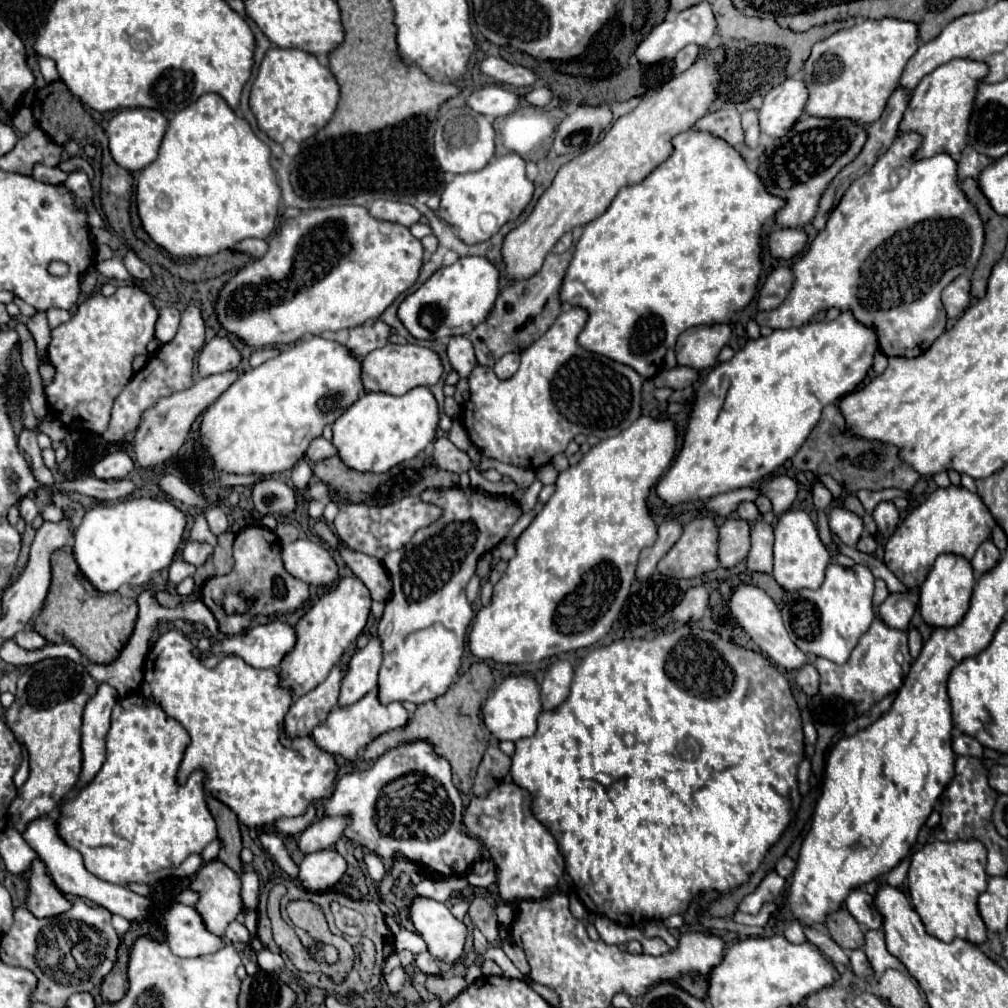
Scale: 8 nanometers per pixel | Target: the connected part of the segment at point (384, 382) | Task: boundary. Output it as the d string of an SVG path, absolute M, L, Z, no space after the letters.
M388 343L368 353L362 359L362 383L366 391L384 391L390 395L404 395L418 385L424 385L424 387L436 385L442 373L444 373L444 367L442 367L440 355L428 347L420 347L414 343L406 343L406 345Z

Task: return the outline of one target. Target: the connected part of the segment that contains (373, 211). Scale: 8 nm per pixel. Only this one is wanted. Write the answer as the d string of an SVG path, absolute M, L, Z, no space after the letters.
M386 199L374 201L370 205L370 215L378 217L378 219L400 223L400 225L406 225L406 227L412 227L422 217L422 213L414 205L398 203L398 201L386 201Z

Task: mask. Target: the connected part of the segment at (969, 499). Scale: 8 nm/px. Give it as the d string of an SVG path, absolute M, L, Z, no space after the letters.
M950 485L946 489L938 487L924 503L920 503L916 509L912 509L904 517L902 525L896 529L896 533L886 543L884 563L908 589L918 589L924 583L924 579L928 577L928 573L932 569L932 563L936 561L936 557L940 553L956 553L956 555L964 555L966 559L972 559L978 545L990 537L994 525L996 525L996 521L994 521L992 513L988 511L984 501L976 493L970 493L962 485Z

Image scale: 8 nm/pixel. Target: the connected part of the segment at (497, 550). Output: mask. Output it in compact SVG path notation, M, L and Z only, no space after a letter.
M500 543L498 546L491 550L491 553L495 561L508 561L515 555L516 550L514 545Z

